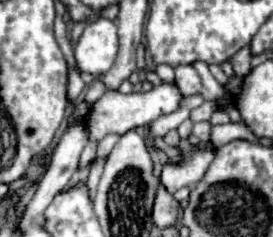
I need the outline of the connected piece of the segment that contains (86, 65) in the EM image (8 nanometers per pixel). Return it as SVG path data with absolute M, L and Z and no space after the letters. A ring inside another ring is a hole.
M98 18L90 22L78 44L74 46L76 62L82 72L90 72L94 76L102 76L110 70L118 52L118 36L116 24L106 18Z

